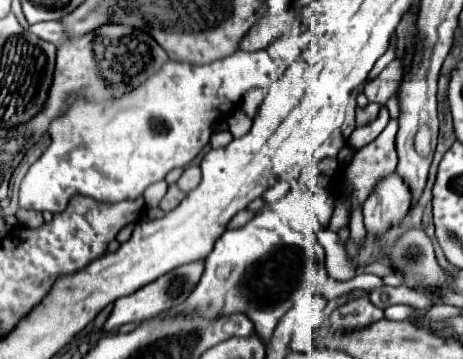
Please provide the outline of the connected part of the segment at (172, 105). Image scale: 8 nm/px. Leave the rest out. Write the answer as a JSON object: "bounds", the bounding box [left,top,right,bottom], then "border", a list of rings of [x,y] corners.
{"bounds":[19,40,287,214],"border":[[[275,40],[265,50],[237,50],[225,60],[203,66],[169,60],[161,72],[157,72],[157,76],[151,76],[145,80],[145,84],[141,84],[141,88],[135,88],[119,100],[105,104],[93,104],[81,98],[75,100],[59,120],[53,120],[49,128],[51,146],[25,174],[19,188],[19,208],[59,214],[67,208],[71,196],[75,194],[89,196],[97,202],[121,202],[139,198],[147,186],[163,180],[169,170],[187,166],[201,152],[213,134],[211,124],[219,118],[219,108],[235,108],[249,88],[267,88],[273,80],[277,80],[277,76],[281,76],[285,68],[287,62],[283,46],[279,40]]]}

